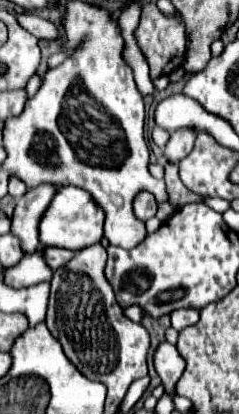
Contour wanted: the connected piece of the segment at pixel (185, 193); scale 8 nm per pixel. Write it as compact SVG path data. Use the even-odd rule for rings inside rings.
M165 162L165 184L167 184L167 194L169 194L169 204L175 210L179 210L181 206L188 203L202 203L204 201L204 196L185 188L185 184L179 178L179 166L177 166L177 162Z

